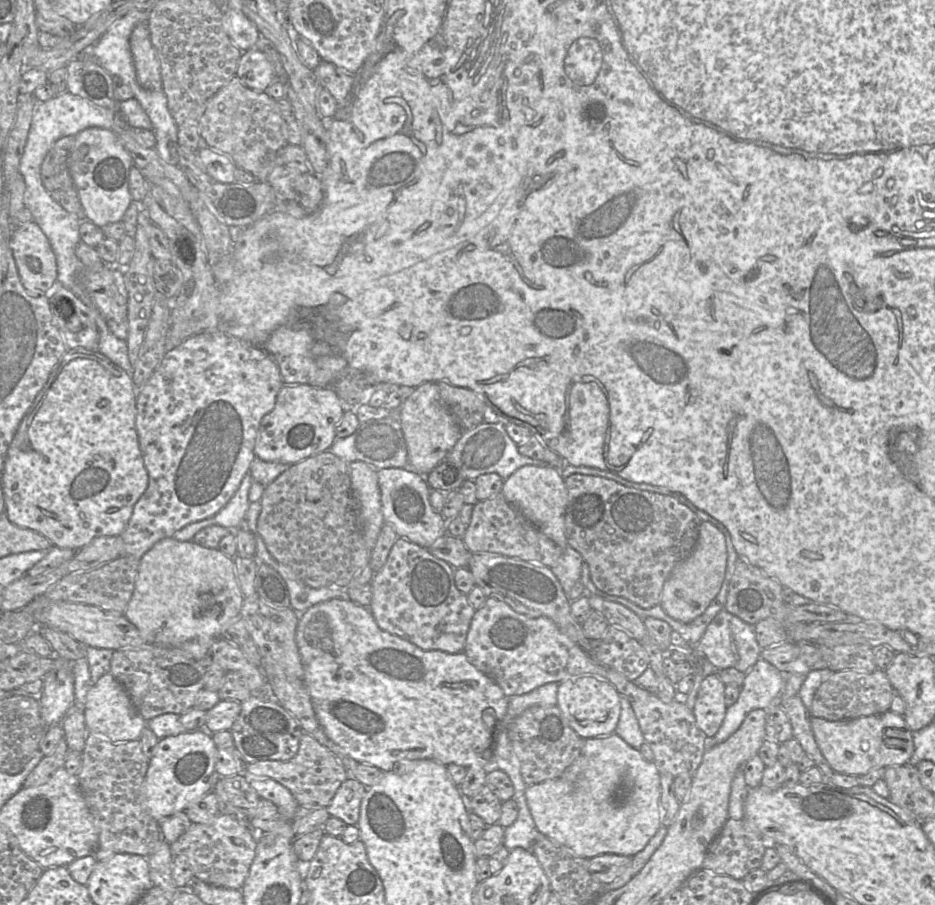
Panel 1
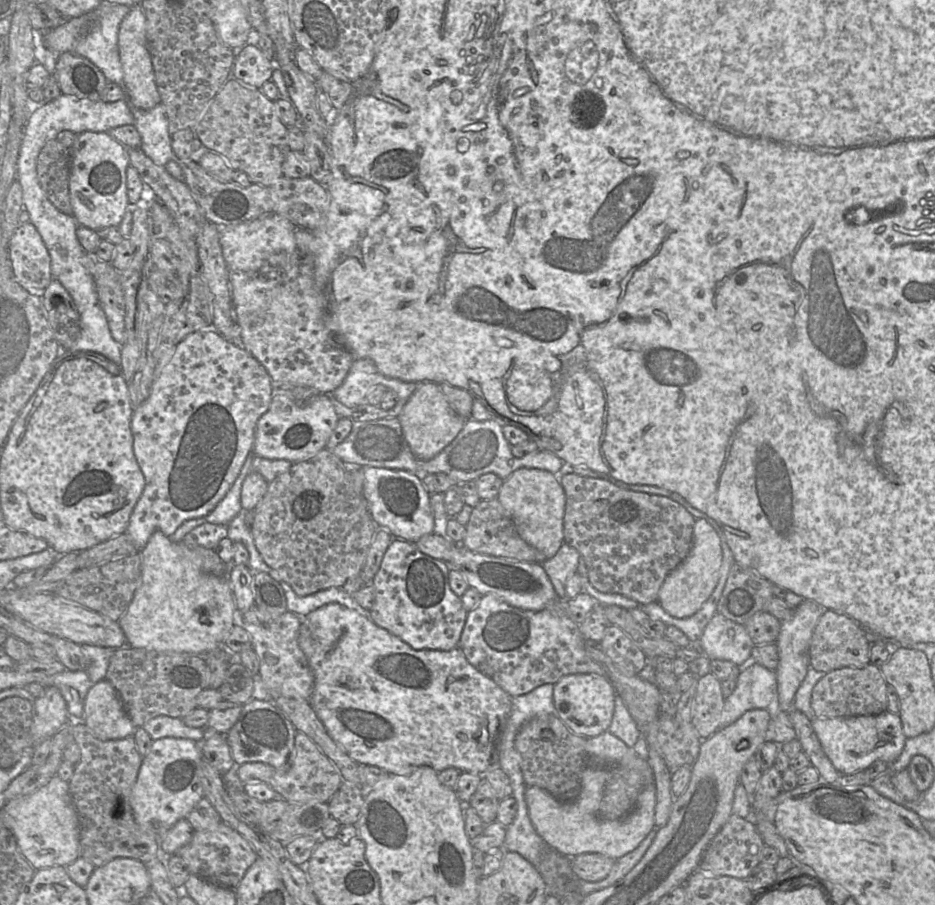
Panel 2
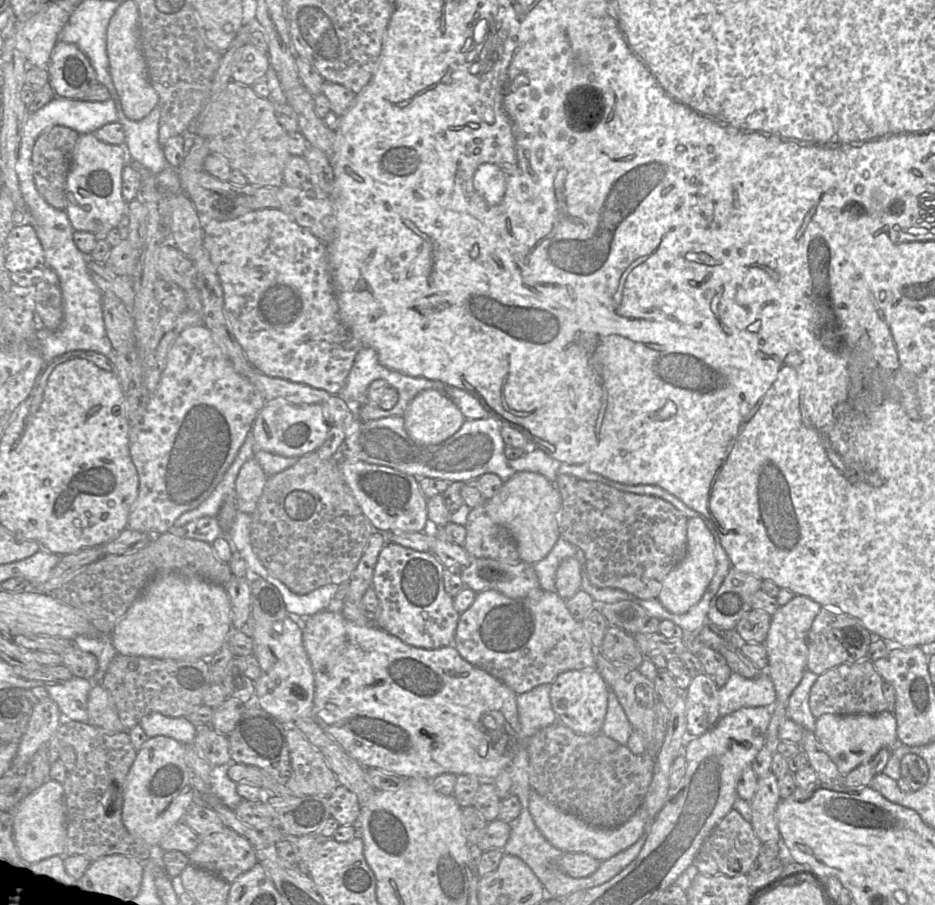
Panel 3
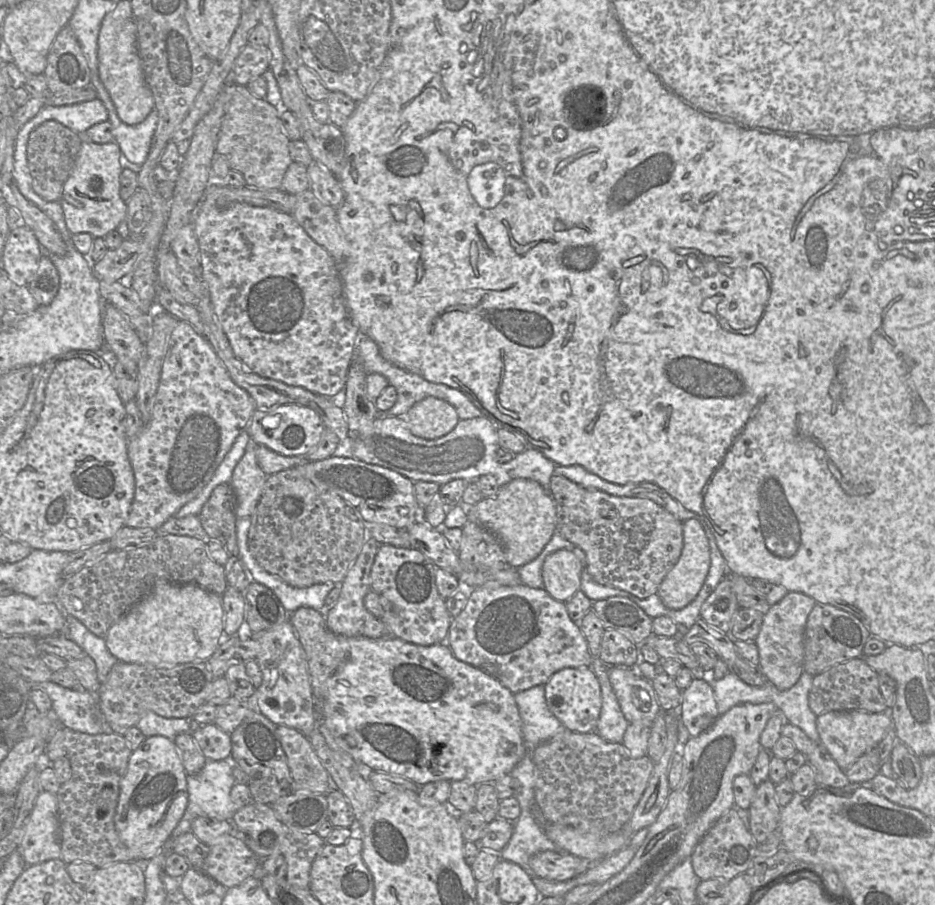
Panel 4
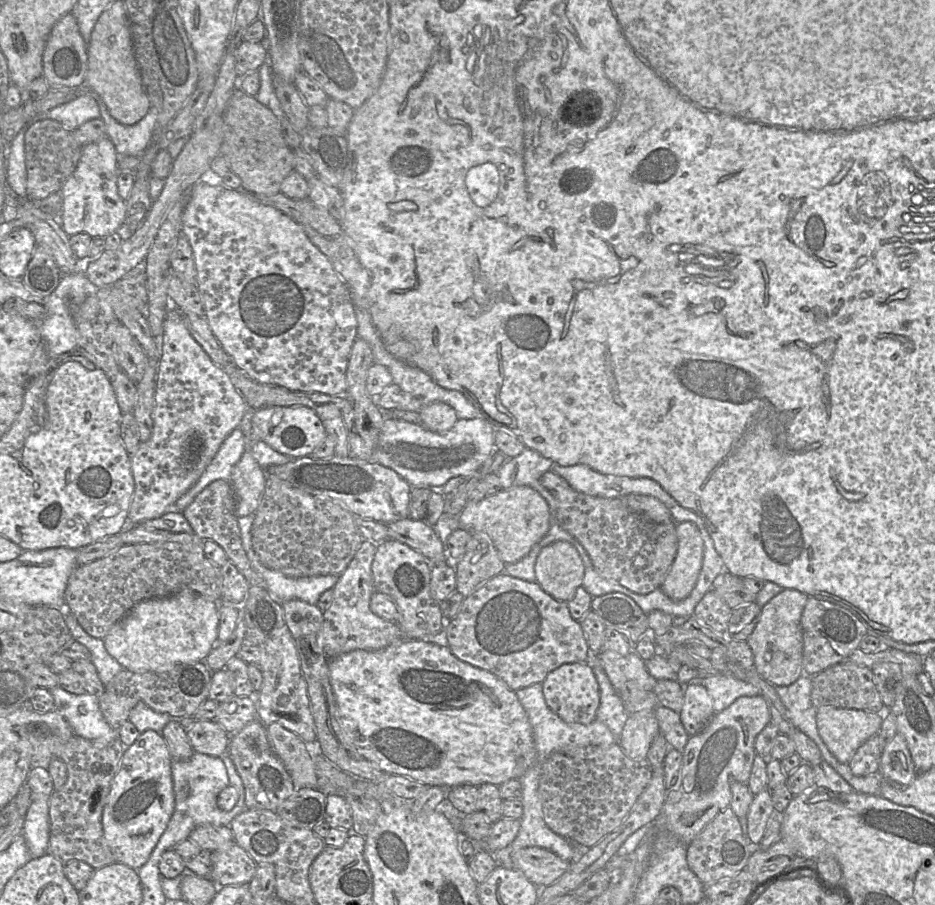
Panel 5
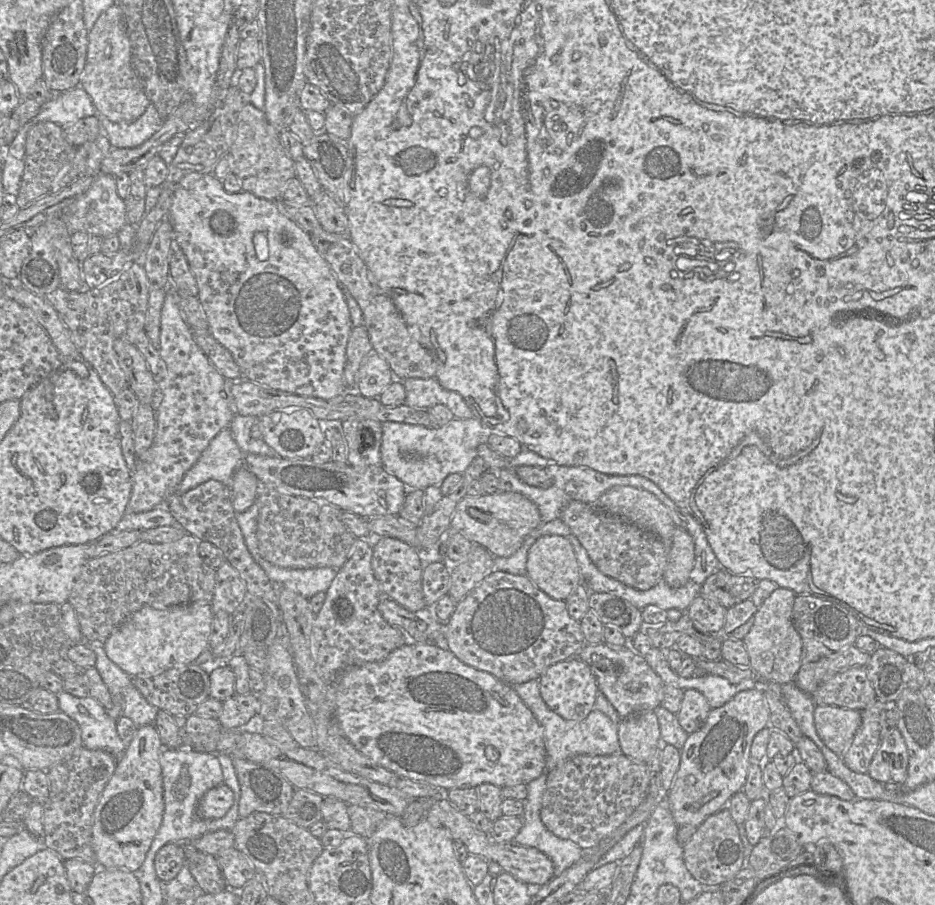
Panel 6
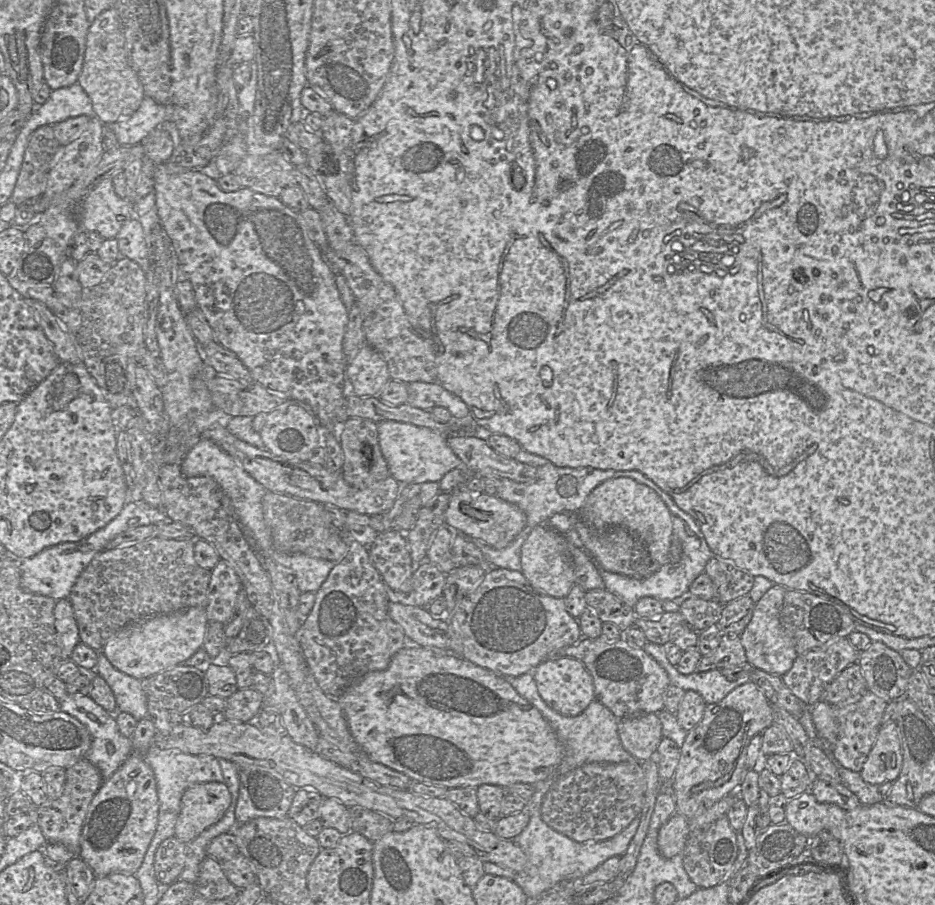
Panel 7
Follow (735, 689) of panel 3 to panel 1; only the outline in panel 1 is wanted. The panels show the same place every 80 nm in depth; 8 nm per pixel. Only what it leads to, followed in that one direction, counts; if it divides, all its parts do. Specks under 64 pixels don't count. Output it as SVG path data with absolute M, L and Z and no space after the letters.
M763 658L746 673L738 700L727 707L725 718L712 737L705 739L705 751L726 741L752 710L769 708L785 687L785 674Z

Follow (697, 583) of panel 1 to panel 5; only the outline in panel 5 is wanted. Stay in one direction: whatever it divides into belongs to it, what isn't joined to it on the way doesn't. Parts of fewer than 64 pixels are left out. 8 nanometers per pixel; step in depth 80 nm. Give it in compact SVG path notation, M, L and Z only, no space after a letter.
M692 522L676 523L678 548L670 570L660 586L674 601L690 595L700 574L703 561L703 540Z

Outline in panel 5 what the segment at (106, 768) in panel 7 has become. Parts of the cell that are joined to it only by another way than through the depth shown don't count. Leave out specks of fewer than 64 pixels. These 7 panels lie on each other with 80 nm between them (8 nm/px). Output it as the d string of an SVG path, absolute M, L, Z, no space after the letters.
M59 686L48 690L54 698L54 710L67 720L74 735L88 740L118 738L118 732L105 720L96 696L88 693L76 695Z

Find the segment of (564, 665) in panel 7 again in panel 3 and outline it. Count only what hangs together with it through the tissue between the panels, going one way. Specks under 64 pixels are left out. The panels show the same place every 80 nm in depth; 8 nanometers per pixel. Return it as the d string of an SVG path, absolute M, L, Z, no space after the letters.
M596 668L565 671L550 684L550 701L558 721L582 735L601 733L607 712L608 693L608 684Z

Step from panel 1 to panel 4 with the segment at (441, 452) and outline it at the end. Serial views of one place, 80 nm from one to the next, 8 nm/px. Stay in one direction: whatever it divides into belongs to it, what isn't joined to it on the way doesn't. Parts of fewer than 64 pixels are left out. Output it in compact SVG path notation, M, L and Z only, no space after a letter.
M433 396L415 403L406 414L406 420L412 434L429 440L448 434L459 422L455 408Z

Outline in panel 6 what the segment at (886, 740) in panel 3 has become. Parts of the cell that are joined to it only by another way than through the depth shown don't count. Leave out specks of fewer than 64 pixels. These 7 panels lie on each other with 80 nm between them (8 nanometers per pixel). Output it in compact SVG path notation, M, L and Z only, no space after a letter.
M816 705L814 723L825 745L842 758L861 725L861 713L836 706Z

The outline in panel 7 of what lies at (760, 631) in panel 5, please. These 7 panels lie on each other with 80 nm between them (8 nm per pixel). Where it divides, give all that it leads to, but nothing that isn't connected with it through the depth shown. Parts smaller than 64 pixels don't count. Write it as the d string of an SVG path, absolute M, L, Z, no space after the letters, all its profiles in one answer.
M774 584L761 599L755 603L753 615L740 635L747 662L754 668L771 675L782 676L788 672L798 656L792 639L786 634L780 622L780 613L786 588Z

